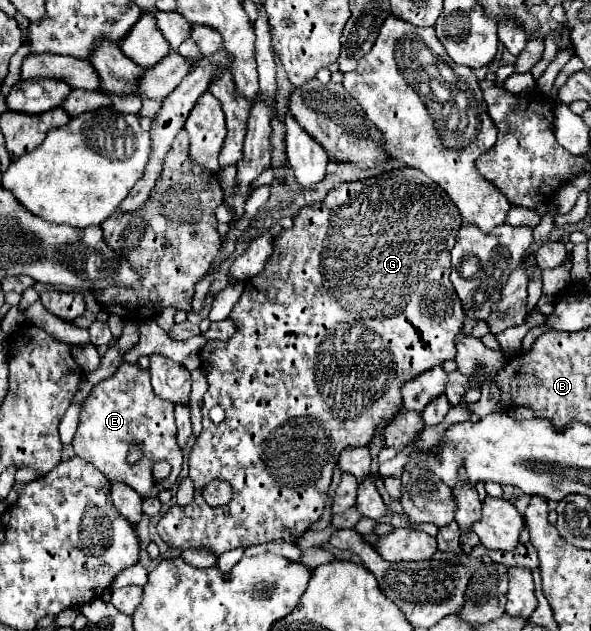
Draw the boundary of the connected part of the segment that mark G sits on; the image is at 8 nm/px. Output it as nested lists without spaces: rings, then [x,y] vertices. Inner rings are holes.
[[[401,167],[401,169],[391,169],[375,177],[367,177],[363,181],[351,181],[351,183],[341,183],[339,189],[331,189],[327,197],[319,205],[307,205],[303,207],[295,219],[293,219],[293,229],[285,229],[275,241],[273,241],[273,255],[267,261],[265,269],[249,279],[245,283],[245,291],[241,299],[235,303],[231,311],[231,319],[235,321],[235,335],[227,341],[209,341],[201,349],[201,363],[207,375],[209,389],[203,395],[203,431],[197,437],[191,455],[189,455],[189,477],[195,483],[195,499],[193,503],[181,507],[173,505],[157,523],[157,533],[159,537],[171,547],[171,549],[207,549],[215,557],[221,557],[221,553],[229,549],[247,549],[251,545],[261,545],[269,541],[291,541],[297,543],[307,529],[313,527],[323,515],[325,503],[327,503],[327,491],[331,485],[331,475],[333,469],[339,461],[339,453],[347,445],[367,445],[375,433],[375,429],[385,425],[401,407],[401,395],[399,389],[401,385],[435,367],[441,365],[445,359],[455,357],[455,337],[463,327],[465,313],[461,307],[461,301],[449,281],[451,265],[449,265],[449,253],[455,245],[457,231],[462,226],[462,217],[447,197],[447,193],[435,185],[433,181],[421,181],[421,173],[413,167]],[[213,405],[221,405],[225,409],[225,419],[215,425],[209,419],[209,409]],[[211,479],[221,479],[231,485],[237,485],[235,495],[229,505],[225,507],[209,507],[203,497],[203,485],[209,483]]]

